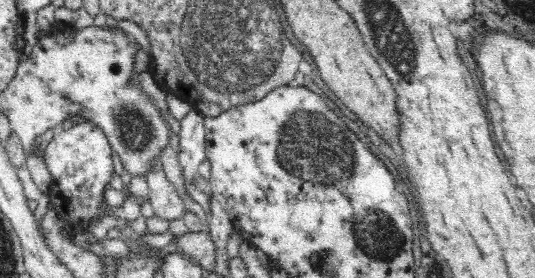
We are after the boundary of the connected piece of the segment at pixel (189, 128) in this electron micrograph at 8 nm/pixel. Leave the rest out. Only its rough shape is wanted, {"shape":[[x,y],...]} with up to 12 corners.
{"shape":[[192,109],[180,120],[177,159],[187,190],[212,217],[210,197],[194,186],[205,159],[205,117]]}

